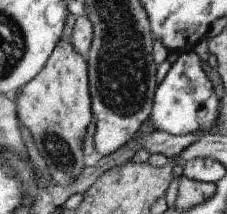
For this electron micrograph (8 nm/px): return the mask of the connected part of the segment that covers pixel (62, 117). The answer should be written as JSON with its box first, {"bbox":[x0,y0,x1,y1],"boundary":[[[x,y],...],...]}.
{"bbox":[16,38,93,187],"boundary":[[[62,38],[43,68],[21,88],[22,92],[16,99],[17,119],[32,135],[32,141],[52,177],[51,184],[68,187],[85,167],[83,139],[86,126],[93,119],[85,58],[72,49],[68,40]]]}

